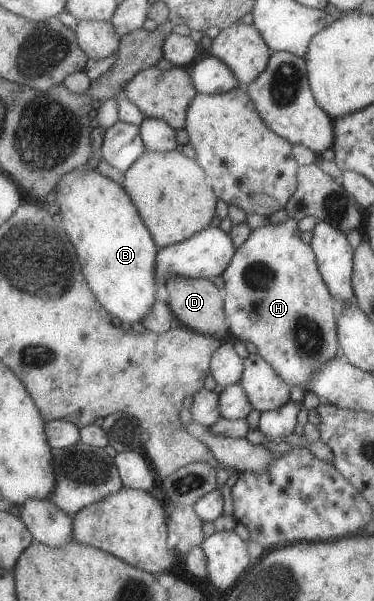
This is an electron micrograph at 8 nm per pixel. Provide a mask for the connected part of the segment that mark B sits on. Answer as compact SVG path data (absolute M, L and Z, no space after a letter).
M83 166L59 179L56 191L57 199L53 210L61 212L61 225L79 255L83 275L93 293L97 295L99 303L112 317L119 318L123 326L129 328L129 325L136 322L142 323L143 317L157 303L158 280L155 275L155 261L158 251L149 229L141 219L137 207L125 193L121 182L116 182L109 174L101 175L97 168L88 169Z

